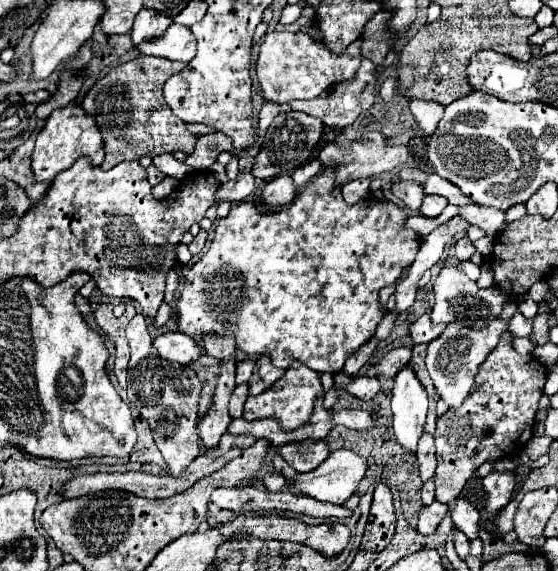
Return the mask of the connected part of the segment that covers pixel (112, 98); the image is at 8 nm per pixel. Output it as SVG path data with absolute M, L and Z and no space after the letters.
M139 55L137 59L115 67L89 89L81 105L97 119L105 139L107 155L101 169L113 169L121 161L139 161L141 157L157 157L161 153L193 153L199 135L191 133L187 123L179 121L163 101L165 81L185 67L185 63Z

